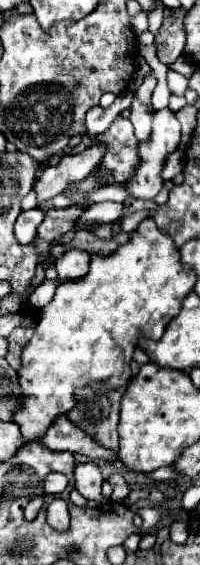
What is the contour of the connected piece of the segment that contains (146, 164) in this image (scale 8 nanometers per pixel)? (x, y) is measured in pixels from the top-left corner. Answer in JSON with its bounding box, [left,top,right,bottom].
[123,107,181,199]

